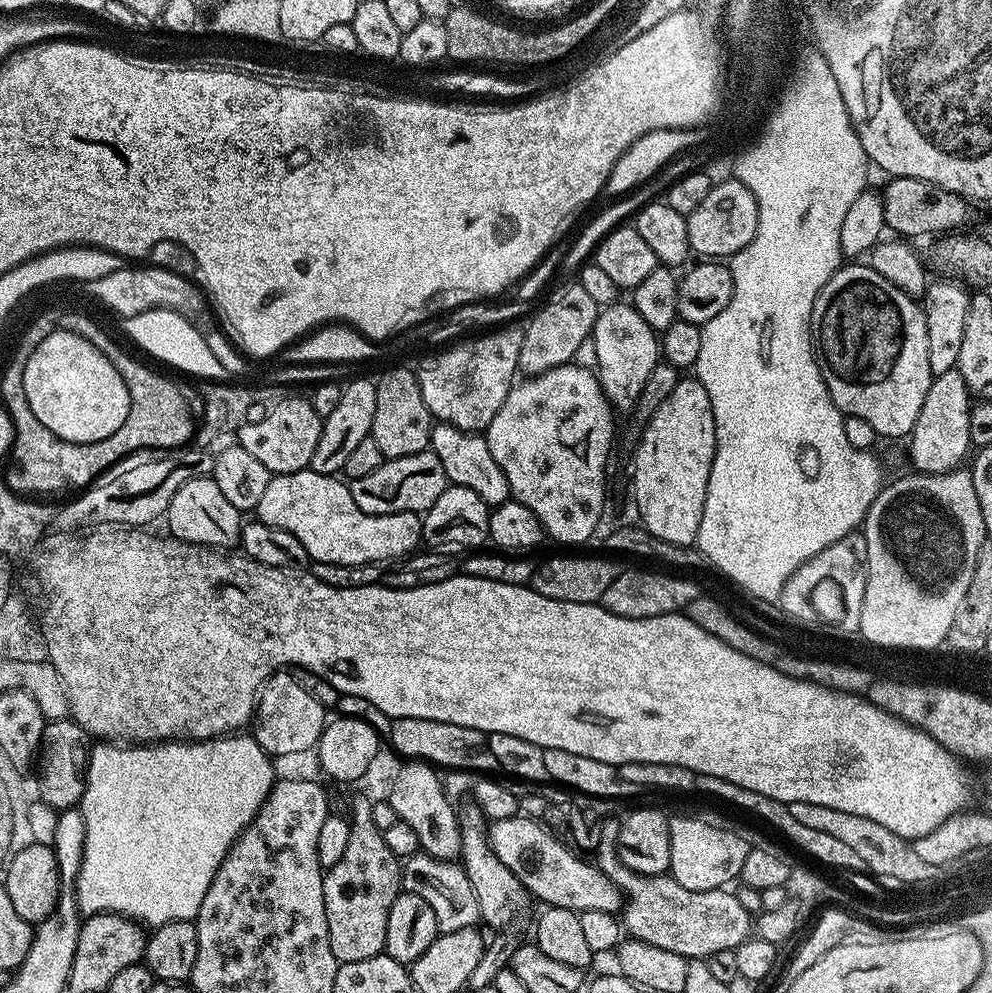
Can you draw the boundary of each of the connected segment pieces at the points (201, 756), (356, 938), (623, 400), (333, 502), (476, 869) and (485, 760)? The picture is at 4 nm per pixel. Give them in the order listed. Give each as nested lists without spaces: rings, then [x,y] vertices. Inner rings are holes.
[[[229,734],[217,736],[214,740],[187,741],[183,738],[169,740],[172,748],[176,748],[176,812],[156,812],[156,752],[160,752],[158,742],[140,742],[128,747],[125,751],[112,748],[99,748],[96,743],[91,745],[88,754],[87,775],[84,777],[84,796],[79,801],[79,809],[84,815],[84,853],[82,866],[74,885],[76,904],[85,917],[95,916],[97,912],[119,912],[121,916],[129,917],[145,925],[159,926],[171,920],[195,921],[198,910],[202,906],[202,898],[206,898],[206,890],[210,890],[210,882],[218,870],[218,866],[226,858],[232,844],[240,831],[258,814],[264,799],[270,794],[273,784],[277,783],[276,768],[273,757],[258,746],[258,742],[251,735]]]
[[[357,795],[350,815],[349,842],[342,858],[324,872],[324,901],[326,902],[326,926],[330,938],[330,950],[340,964],[362,962],[384,952],[386,942],[386,918],[390,918],[390,906],[402,891],[401,861],[384,841],[384,833],[375,825],[371,816],[372,802]]]
[[[632,303],[606,304],[596,313],[590,348],[596,351],[595,367],[598,369],[600,385],[604,387],[613,409],[631,413],[651,371],[661,359],[657,333],[653,332],[642,314],[638,314]]]
[[[311,470],[273,475],[254,512],[260,515],[257,516],[259,523],[294,534],[294,538],[302,542],[309,561],[341,564],[344,568],[396,560],[414,551],[416,543],[419,545],[422,540],[422,520],[417,513],[366,514],[358,510],[352,489],[343,479]]]
[[[472,803],[456,808],[456,824],[460,827],[459,859],[465,874],[470,878],[476,900],[480,903],[480,920],[492,928],[508,928],[527,910],[530,896],[514,870],[506,870],[506,866],[498,862],[498,854],[494,854],[488,841],[490,824],[484,821],[485,809],[479,803]]]
[[[402,718],[391,721],[386,736],[392,740],[392,750],[412,762],[427,762],[441,769],[473,768],[480,772],[476,774],[492,774],[500,768],[498,758],[488,745],[489,737],[470,726],[454,726],[450,722],[434,722],[430,718]]]

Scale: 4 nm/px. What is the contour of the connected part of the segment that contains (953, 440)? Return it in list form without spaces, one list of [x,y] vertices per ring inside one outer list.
[[[959,367],[933,376],[930,390],[926,390],[926,402],[918,414],[918,422],[910,434],[908,456],[917,472],[954,472],[961,467],[964,455],[970,452],[969,409],[972,398]]]

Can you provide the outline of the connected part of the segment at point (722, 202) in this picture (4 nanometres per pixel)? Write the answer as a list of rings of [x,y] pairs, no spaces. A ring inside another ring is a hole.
[[[729,178],[713,183],[698,210],[687,213],[690,246],[700,258],[731,258],[741,252],[758,230],[758,202],[742,181]]]

